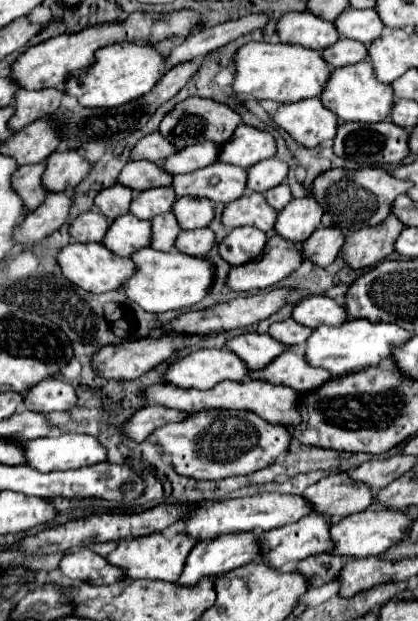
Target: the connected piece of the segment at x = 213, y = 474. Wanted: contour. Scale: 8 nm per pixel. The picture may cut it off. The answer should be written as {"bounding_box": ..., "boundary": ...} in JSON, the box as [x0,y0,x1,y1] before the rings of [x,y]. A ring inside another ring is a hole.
{"bounding_box":[151,409,291,481],"boundary":[[[207,409],[191,413],[185,421],[167,423],[151,435],[165,455],[171,457],[173,469],[183,477],[199,481],[225,479],[231,475],[249,475],[271,465],[277,455],[285,453],[291,435],[281,425],[271,425],[253,411]]]}

